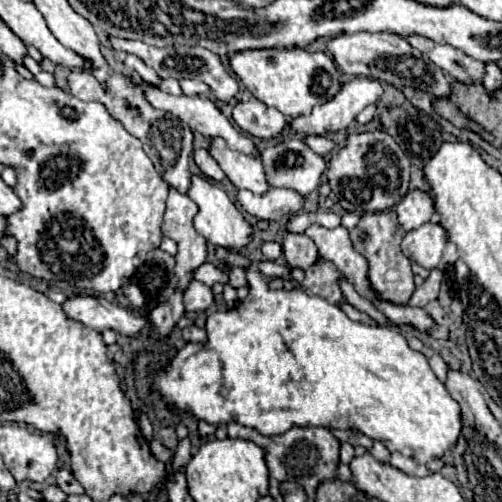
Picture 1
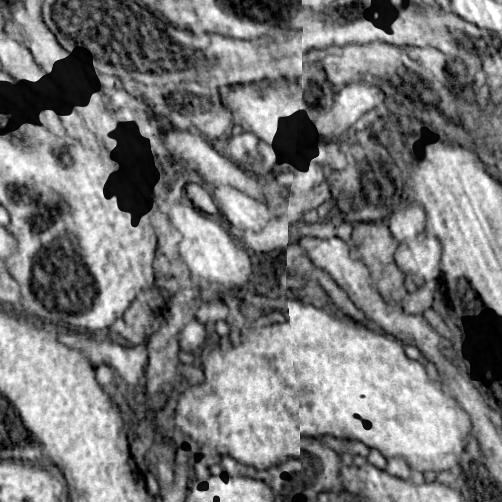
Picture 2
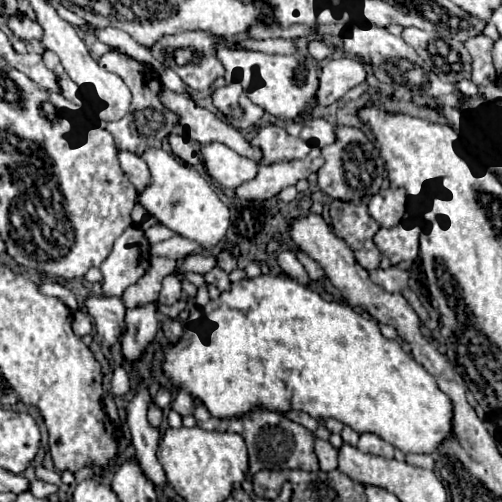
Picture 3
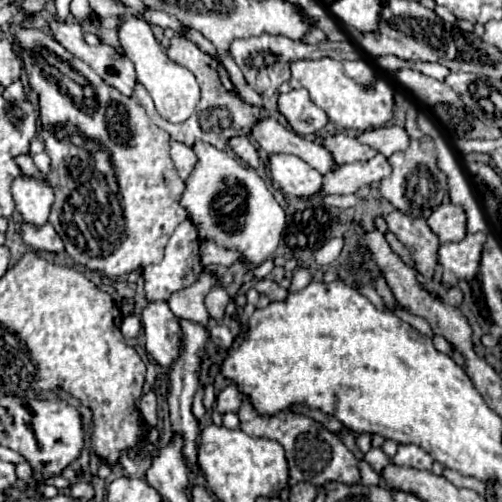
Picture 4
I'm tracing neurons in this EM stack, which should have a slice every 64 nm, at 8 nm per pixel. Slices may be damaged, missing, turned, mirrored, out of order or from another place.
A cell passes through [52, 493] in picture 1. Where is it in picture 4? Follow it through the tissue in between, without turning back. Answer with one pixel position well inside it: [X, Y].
[80, 490]

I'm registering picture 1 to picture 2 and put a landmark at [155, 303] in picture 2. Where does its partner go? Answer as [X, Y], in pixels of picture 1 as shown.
[162, 268]

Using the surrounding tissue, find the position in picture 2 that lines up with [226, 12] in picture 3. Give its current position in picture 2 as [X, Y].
[243, 59]

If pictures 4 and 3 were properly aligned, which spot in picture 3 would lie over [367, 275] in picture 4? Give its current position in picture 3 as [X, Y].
[312, 267]

